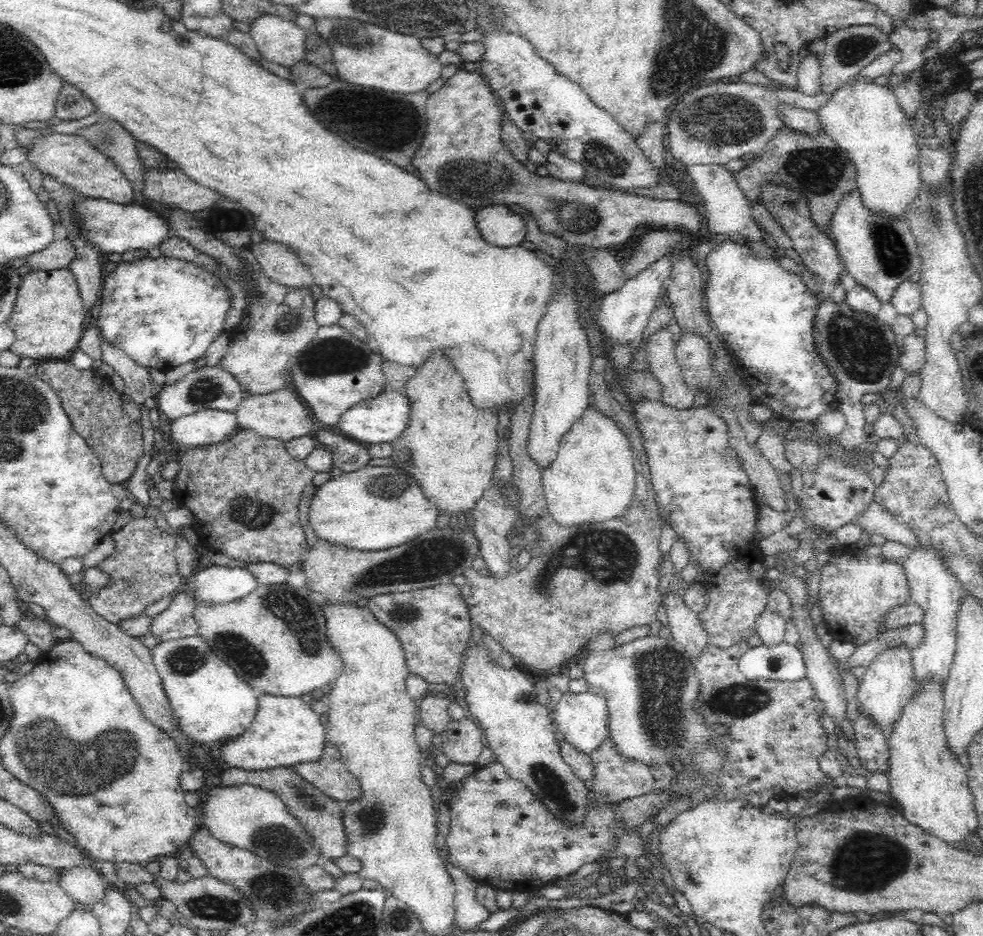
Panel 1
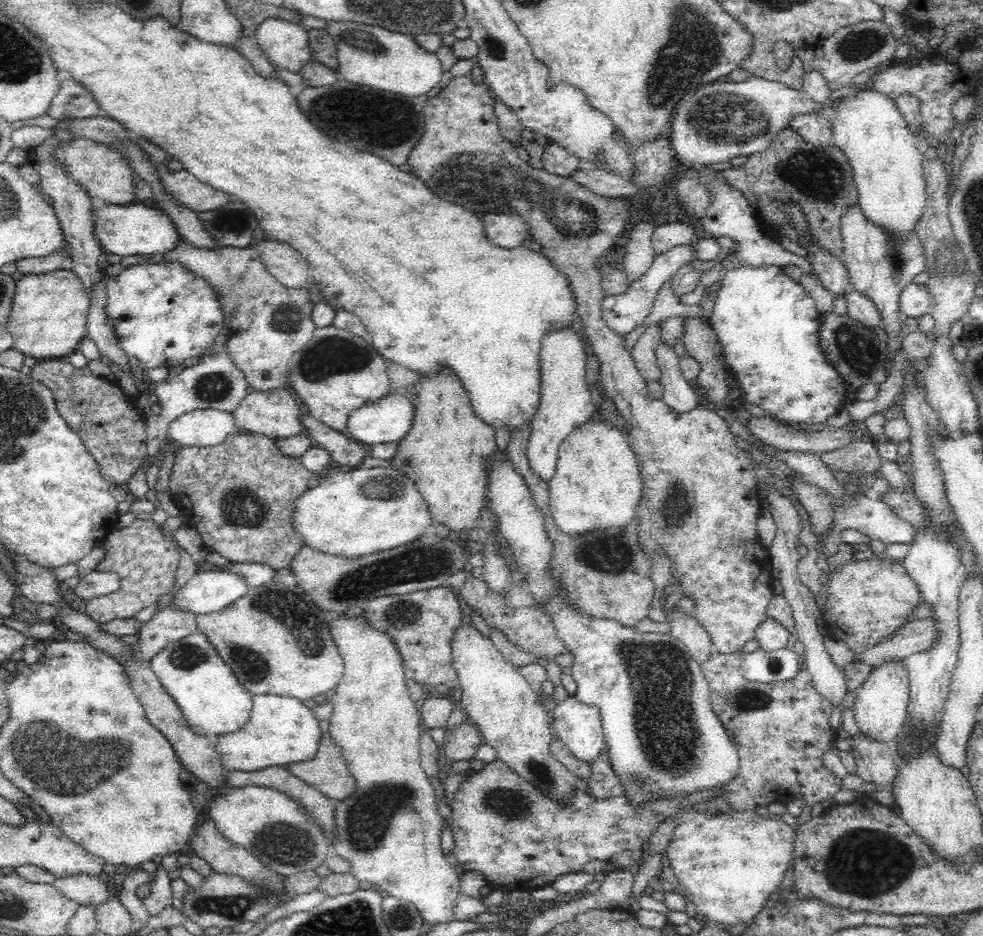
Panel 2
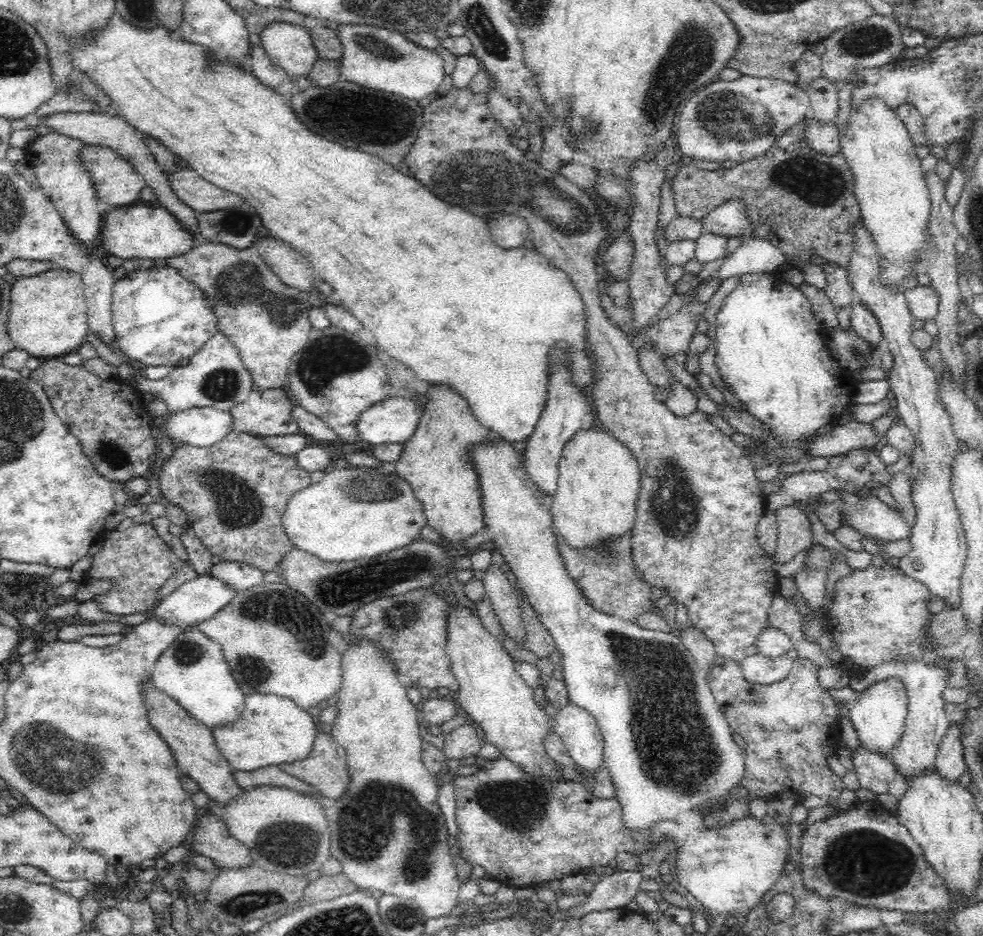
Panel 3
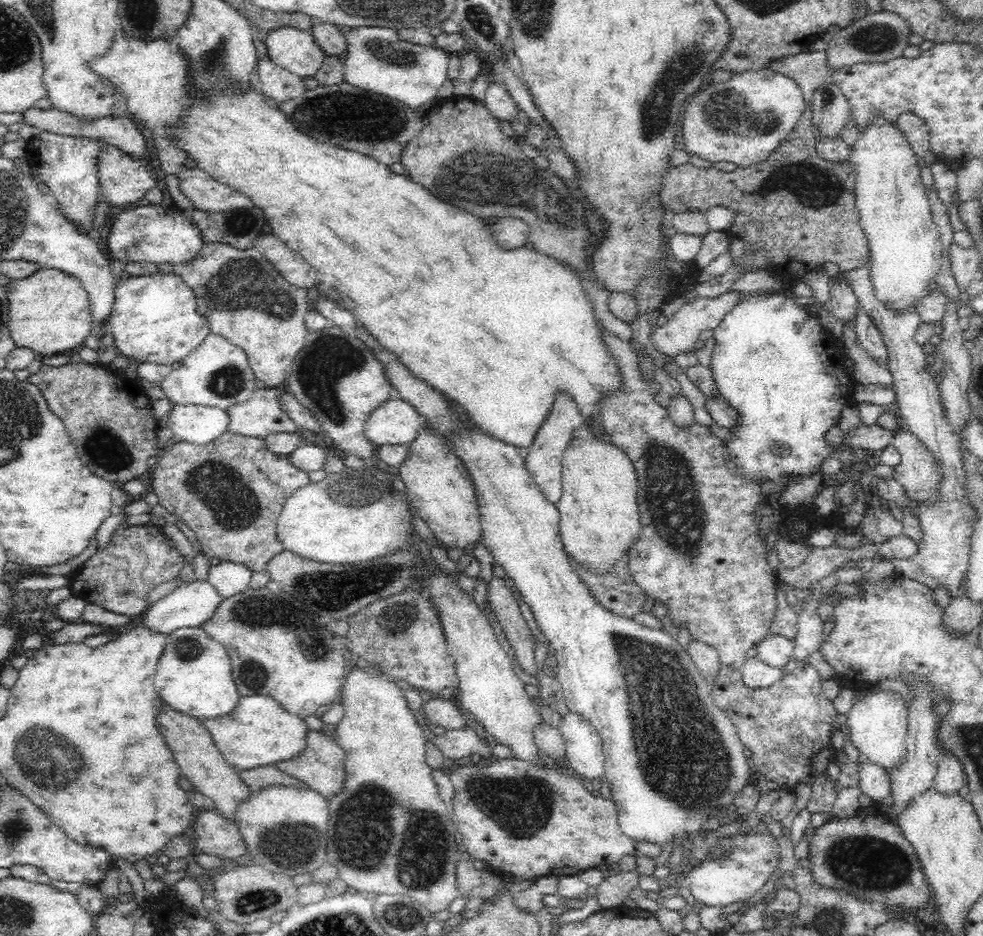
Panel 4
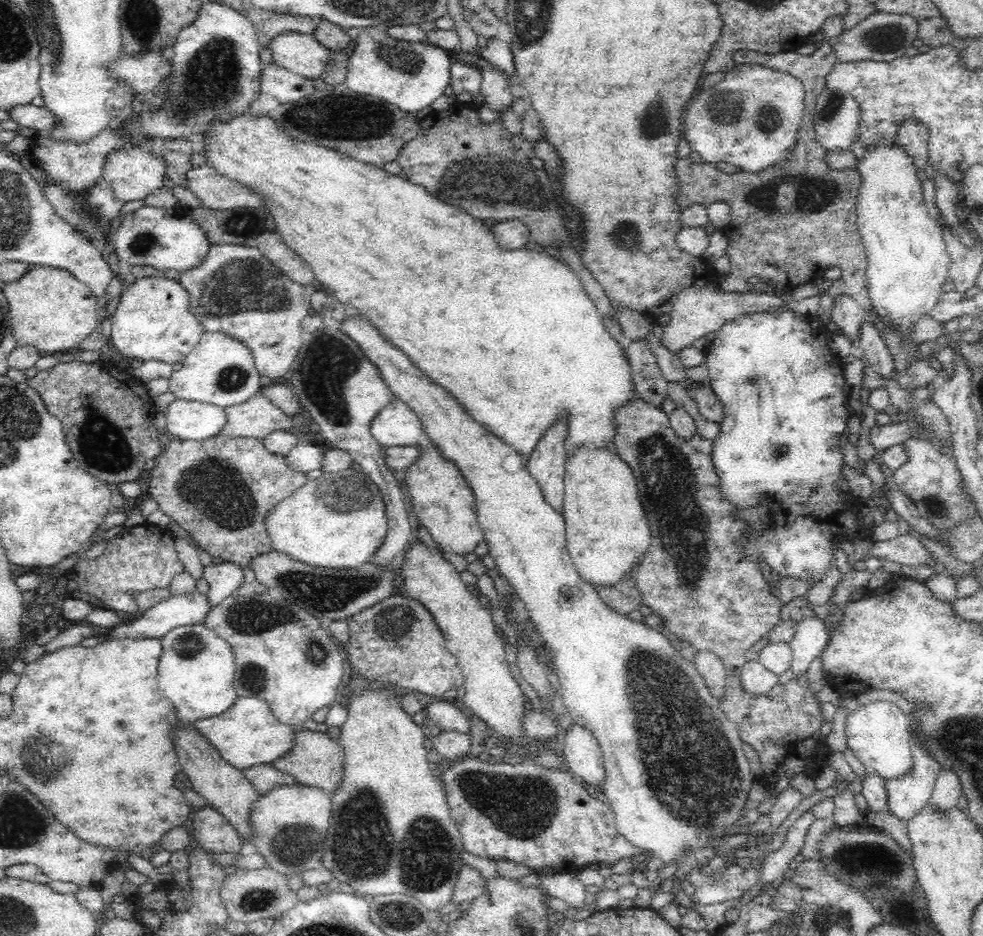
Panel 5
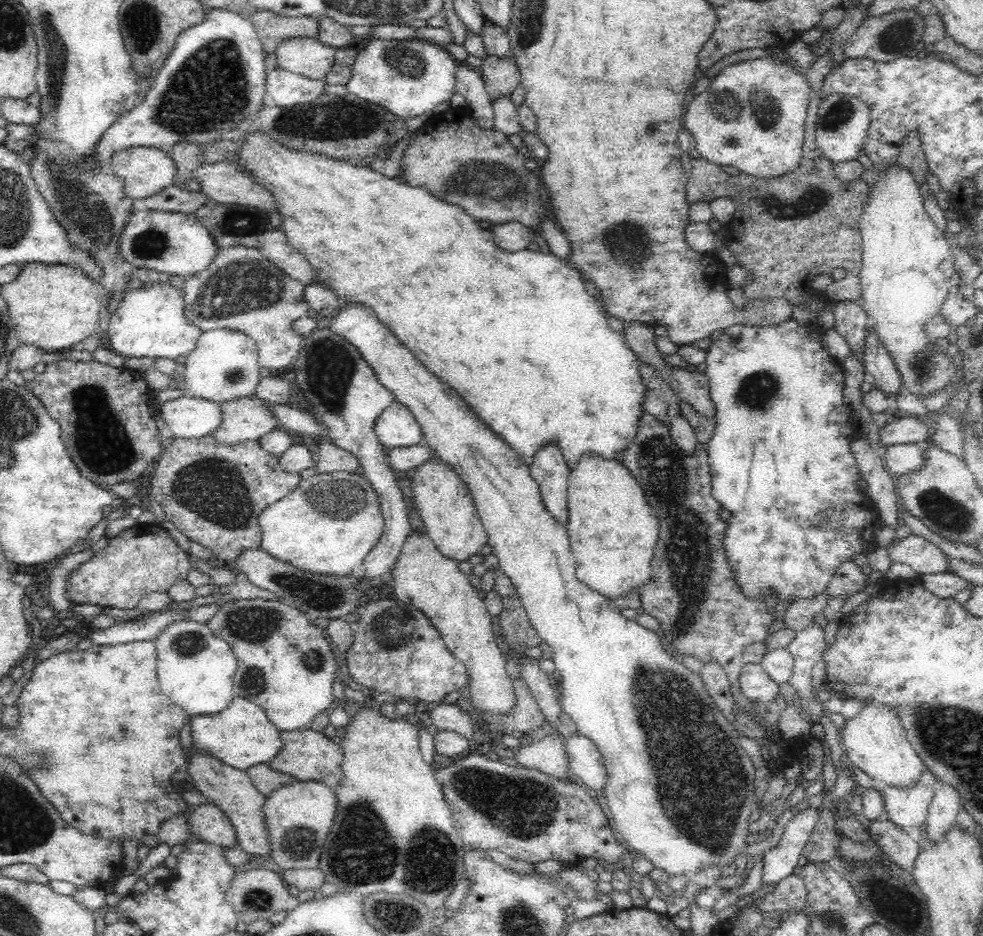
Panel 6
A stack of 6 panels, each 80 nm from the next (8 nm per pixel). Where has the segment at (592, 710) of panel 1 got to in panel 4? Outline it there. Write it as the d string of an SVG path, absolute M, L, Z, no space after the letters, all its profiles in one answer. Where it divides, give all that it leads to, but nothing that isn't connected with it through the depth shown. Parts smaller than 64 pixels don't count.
M568 712L559 722L565 758L578 778L593 781L605 775L605 756L599 734L582 715Z

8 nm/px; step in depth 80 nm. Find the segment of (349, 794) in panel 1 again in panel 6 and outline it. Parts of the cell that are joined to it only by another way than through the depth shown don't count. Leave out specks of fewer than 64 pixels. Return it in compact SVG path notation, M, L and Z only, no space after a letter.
M314 730L282 732L283 746L267 764L273 770L288 774L296 781L315 781L332 789L343 780L341 765L343 748L336 739L328 739L323 733Z

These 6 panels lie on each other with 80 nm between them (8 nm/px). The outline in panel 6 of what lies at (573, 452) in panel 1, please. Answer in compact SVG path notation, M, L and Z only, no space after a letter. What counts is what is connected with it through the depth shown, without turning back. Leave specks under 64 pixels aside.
M584 453L577 465L569 471L567 491L569 519L566 529L576 561L575 577L607 599L617 599L629 591L638 593L640 587L649 581L660 530L656 515L647 503L639 482L620 460Z

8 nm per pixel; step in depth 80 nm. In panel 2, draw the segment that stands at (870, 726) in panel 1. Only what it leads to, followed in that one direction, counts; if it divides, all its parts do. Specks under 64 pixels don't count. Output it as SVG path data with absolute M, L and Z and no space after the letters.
M862 733L850 738L849 744L854 761L856 761L855 774L862 779L862 782L874 784L876 790L888 790L897 776L897 767L894 764L896 753L892 753L892 750L886 746L886 743L872 741Z

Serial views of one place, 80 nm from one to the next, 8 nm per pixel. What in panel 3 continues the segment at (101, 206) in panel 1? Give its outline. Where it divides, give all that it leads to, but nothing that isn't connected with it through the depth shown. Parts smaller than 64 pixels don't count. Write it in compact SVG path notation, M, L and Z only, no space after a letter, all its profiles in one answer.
M130 205L130 208L114 210L104 220L104 236L101 244L103 253L110 252L122 260L150 259L158 260L183 255L191 251L199 239L192 232L186 231L182 223L176 221L176 217L164 208L148 207L145 205Z

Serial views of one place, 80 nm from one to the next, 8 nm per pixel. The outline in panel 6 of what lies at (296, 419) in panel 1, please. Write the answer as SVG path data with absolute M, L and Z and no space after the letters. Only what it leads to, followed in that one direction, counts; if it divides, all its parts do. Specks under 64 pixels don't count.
M242 397L219 405L222 422L211 434L219 443L230 446L242 441L258 441L279 428L279 419L261 398Z

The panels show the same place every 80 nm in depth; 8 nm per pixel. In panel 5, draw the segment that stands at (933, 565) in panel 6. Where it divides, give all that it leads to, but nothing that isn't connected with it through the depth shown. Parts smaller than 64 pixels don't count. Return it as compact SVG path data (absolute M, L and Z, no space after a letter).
M912 532L897 536L892 540L875 540L866 558L871 554L881 559L890 560L890 562L898 562L903 566L922 565L922 567L927 567L930 559L936 560L933 554L916 537L916 534Z

